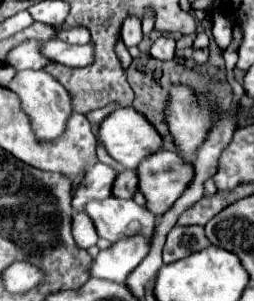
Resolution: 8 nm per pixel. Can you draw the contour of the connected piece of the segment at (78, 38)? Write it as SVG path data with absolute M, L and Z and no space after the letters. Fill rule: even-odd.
M72 27L72 29L66 29L66 31L60 31L58 37L70 45L84 45L90 41L90 33L88 29L84 27Z

